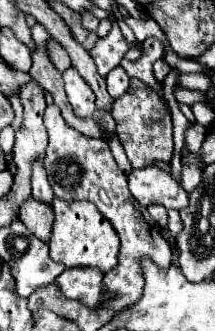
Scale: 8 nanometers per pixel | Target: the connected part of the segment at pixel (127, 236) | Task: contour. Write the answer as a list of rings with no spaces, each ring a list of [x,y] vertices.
[[[55,103],[45,109],[43,121],[49,133],[49,145],[47,145],[47,155],[43,165],[47,169],[49,183],[55,191],[55,197],[63,201],[75,201],[75,199],[91,201],[101,211],[101,215],[109,219],[109,223],[115,227],[121,239],[119,265],[117,269],[107,271],[103,277],[103,289],[109,297],[101,299],[101,303],[97,305],[97,309],[113,309],[115,315],[119,315],[143,297],[141,261],[149,257],[151,261],[155,261],[155,265],[163,269],[171,267],[173,263],[171,247],[163,239],[161,227],[153,221],[147,209],[141,205],[135,205],[136,200],[127,189],[127,175],[117,167],[105,139],[91,139],[91,137],[79,135],[79,131],[75,131],[65,123]]]

